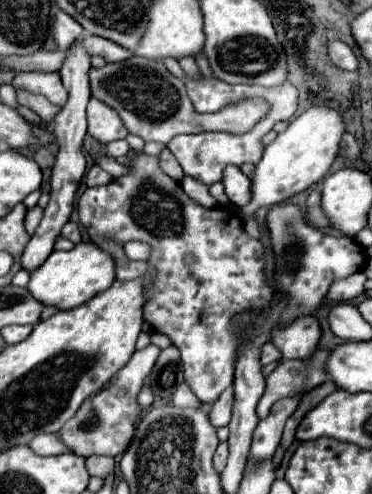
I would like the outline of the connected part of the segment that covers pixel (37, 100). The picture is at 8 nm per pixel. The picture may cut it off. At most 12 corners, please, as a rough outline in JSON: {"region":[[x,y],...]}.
{"region":[[17,91],[19,105],[35,111],[51,123],[61,107],[49,103],[43,95]]}

